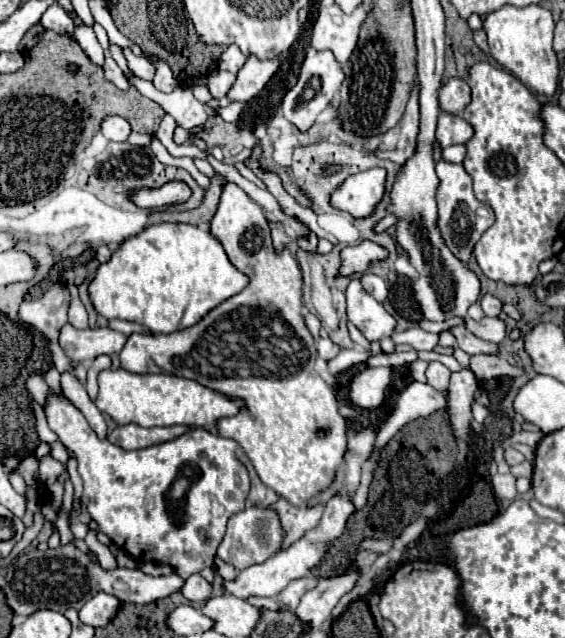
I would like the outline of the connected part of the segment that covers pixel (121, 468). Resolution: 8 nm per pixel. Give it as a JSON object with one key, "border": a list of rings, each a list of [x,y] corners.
{"border":[[[49,392],[45,414],[49,428],[77,456],[79,474],[85,488],[81,502],[85,504],[91,518],[99,524],[101,532],[105,532],[137,562],[169,564],[181,578],[187,578],[205,566],[213,566],[213,558],[225,534],[227,520],[245,508],[249,494],[249,474],[235,456],[239,446],[235,440],[221,438],[203,428],[189,428],[183,436],[165,444],[129,452],[111,444],[109,440],[99,440],[81,410],[77,410],[75,404],[63,394]]]}

